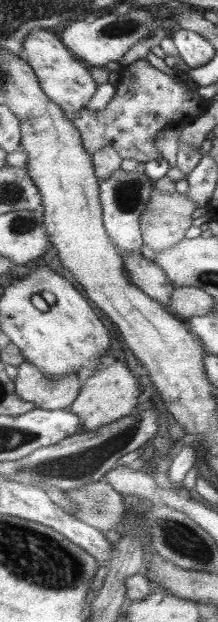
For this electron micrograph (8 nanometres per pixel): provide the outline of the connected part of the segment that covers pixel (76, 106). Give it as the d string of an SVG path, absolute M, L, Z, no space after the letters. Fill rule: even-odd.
M36 28L29 32L24 39L20 57L34 69L39 85L49 100L59 106L63 112L70 111L75 114L89 104L98 85L87 65L73 55L61 38L59 39L51 31L46 28Z

